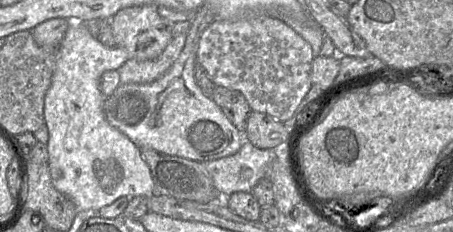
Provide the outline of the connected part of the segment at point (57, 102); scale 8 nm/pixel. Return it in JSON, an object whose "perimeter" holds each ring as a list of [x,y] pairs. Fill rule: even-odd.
{"perimeter":[[[71,21],[58,46],[51,85],[44,99],[44,124],[49,132],[46,143],[49,156],[47,164],[54,187],[69,198],[78,211],[97,213],[120,197],[154,195],[154,181],[141,149],[111,126],[103,112],[106,97],[100,90],[101,76],[106,71],[118,70],[129,59],[130,56],[124,48],[103,45],[91,34],[88,26],[80,21]]]}

